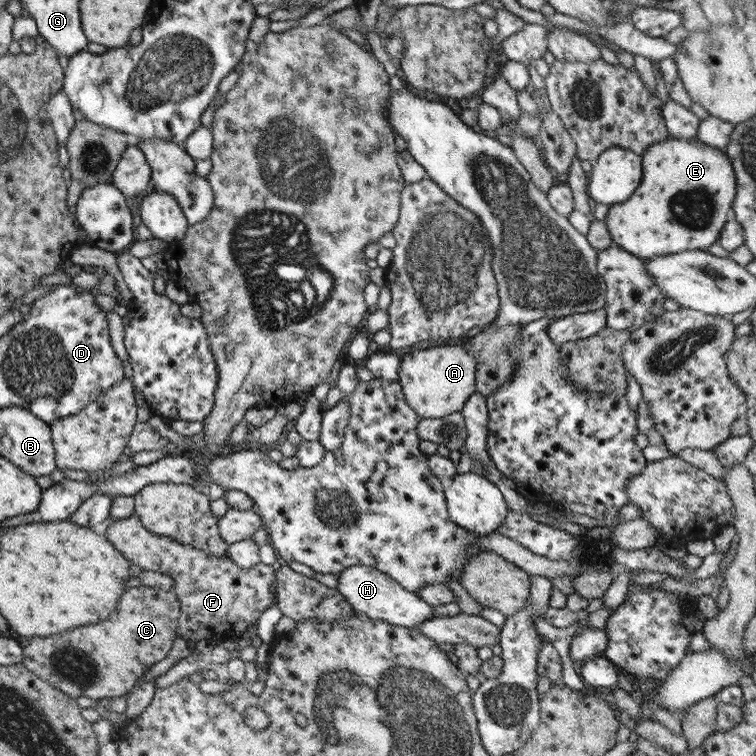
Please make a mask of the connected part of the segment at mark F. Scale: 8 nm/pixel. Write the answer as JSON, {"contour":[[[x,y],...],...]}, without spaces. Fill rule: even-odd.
{"contour":[[[134,514],[121,520],[109,520],[103,536],[135,568],[158,572],[173,580],[170,591],[180,604],[177,637],[185,640],[191,651],[199,640],[207,640],[212,645],[219,640],[237,640],[276,601],[271,593],[274,580],[271,565],[259,562],[249,569],[241,569],[227,556],[216,557],[165,536],[154,535]]]}

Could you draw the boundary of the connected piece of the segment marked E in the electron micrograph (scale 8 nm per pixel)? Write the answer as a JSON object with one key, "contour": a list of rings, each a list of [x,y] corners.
{"contour":[[[667,137],[647,146],[640,157],[640,184],[628,200],[609,205],[603,220],[612,242],[641,260],[653,256],[673,255],[685,250],[705,251],[716,243],[719,231],[729,220],[736,188],[733,167],[724,151],[709,147],[697,138],[683,141]]]}

